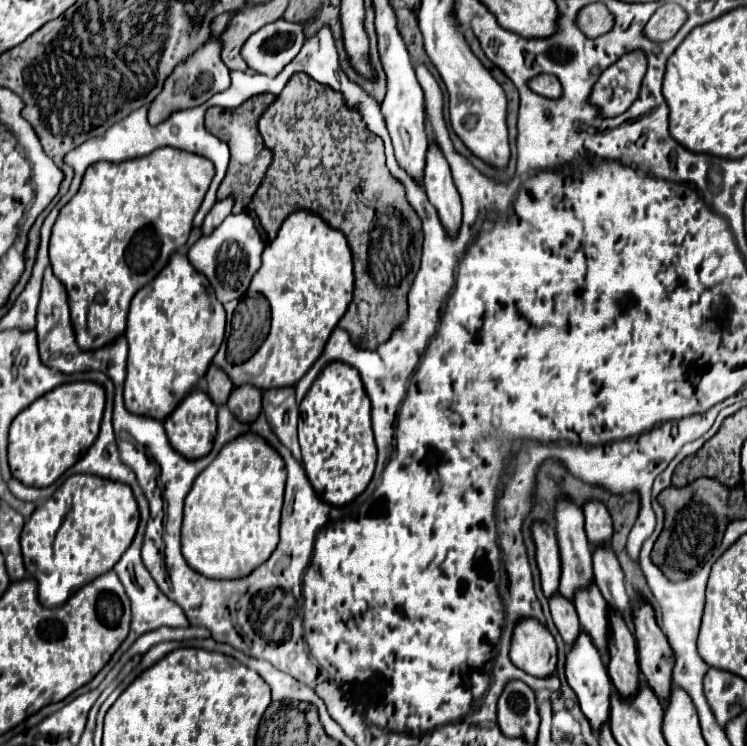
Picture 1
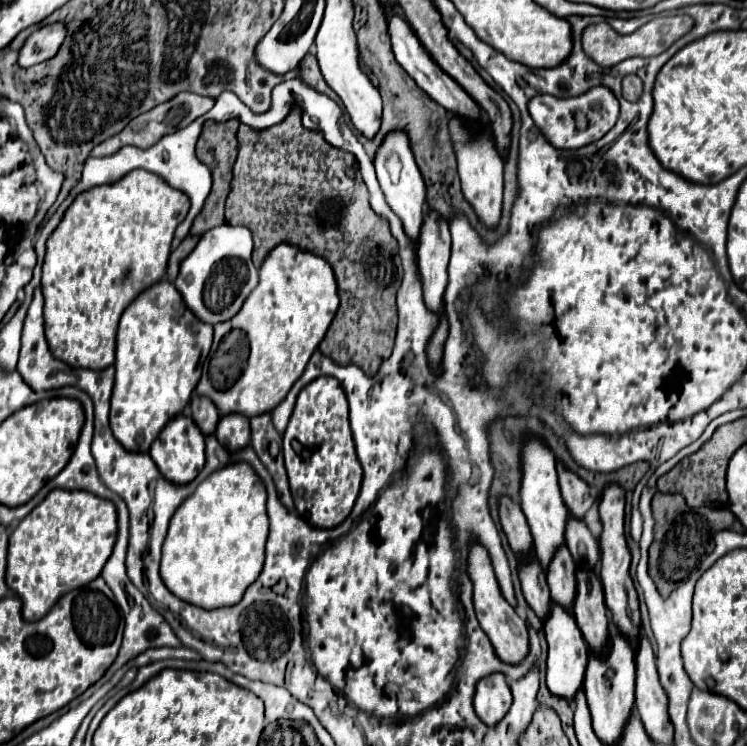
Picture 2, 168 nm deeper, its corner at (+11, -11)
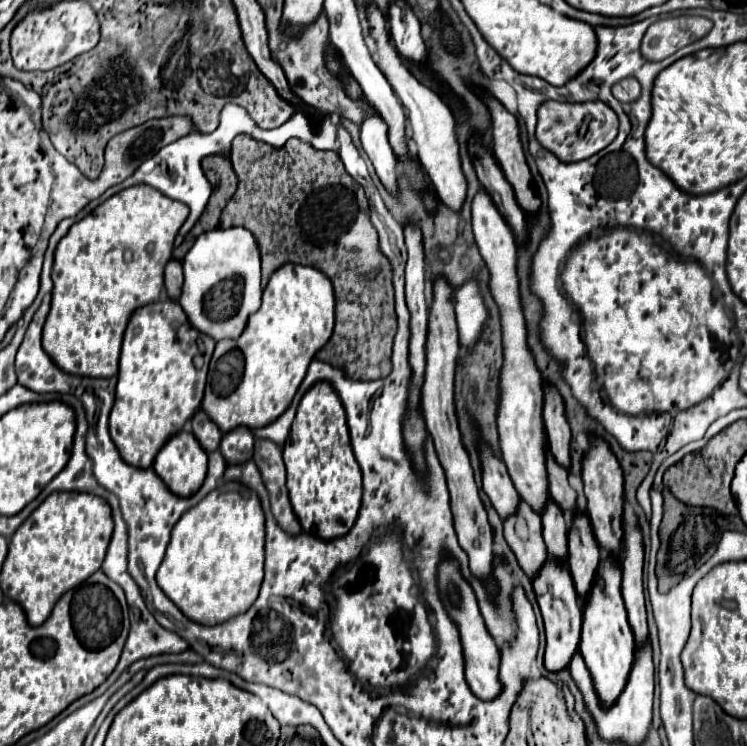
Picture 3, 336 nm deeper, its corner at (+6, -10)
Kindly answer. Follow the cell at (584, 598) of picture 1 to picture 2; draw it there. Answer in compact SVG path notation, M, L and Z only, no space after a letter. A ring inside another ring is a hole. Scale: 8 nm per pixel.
M561 545L547 569L547 583L551 589L553 603L561 603L565 609L573 607L575 593L577 593L577 579L575 579L575 563L569 555L569 549Z

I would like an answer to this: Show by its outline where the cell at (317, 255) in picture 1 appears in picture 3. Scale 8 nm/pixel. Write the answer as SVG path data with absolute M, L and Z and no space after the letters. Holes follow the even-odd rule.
M286 264L286 266L280 266L276 274L270 276L264 288L260 310L248 318L240 338L224 339L216 343L216 350L210 362L202 408L224 432L234 430L234 426L246 426L252 430L262 428L272 420L276 420L290 406L302 378L306 376L308 364L312 362L314 354L332 336L334 306L336 306L336 300L334 300L332 280L316 268Z

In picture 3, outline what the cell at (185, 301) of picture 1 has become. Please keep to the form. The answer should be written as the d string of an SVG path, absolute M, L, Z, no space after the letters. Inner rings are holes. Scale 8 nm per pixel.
M172 298L146 304L130 316L120 354L116 402L110 412L110 436L128 464L150 468L162 444L200 408L214 344L214 338L188 322L182 306Z

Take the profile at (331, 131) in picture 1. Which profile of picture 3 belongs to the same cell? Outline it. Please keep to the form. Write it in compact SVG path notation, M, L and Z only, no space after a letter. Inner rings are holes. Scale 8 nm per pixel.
M238 134L232 140L232 166L238 176L238 190L222 212L220 228L244 226L248 228L262 254L262 284L266 286L270 274L286 264L314 266L332 278L336 292L336 326L328 344L316 354L318 360L342 368L352 380L378 380L392 372L392 342L396 334L394 286L390 260L380 252L378 232L370 222L370 208L364 188L350 178L342 158L332 150L316 150L314 146L290 138L282 148L268 146L248 134Z

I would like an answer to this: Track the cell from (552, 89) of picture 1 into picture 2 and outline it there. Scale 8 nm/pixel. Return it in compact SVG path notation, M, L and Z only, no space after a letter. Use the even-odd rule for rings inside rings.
M593 87L583 95L567 97L567 99L557 99L553 95L537 95L535 99L529 101L529 113L535 125L539 127L539 131L553 147L569 151L599 141L617 123L619 101L607 87Z

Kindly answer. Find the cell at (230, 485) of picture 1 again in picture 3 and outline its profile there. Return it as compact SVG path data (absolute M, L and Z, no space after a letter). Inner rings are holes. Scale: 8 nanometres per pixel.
M224 482L202 498L172 528L156 580L162 592L194 622L222 624L246 612L264 576L264 512L258 494L240 482Z

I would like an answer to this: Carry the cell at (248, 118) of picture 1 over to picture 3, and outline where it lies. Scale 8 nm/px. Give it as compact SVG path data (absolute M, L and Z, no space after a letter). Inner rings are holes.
M224 154L206 156L202 160L202 170L212 184L212 196L210 196L210 202L208 202L202 218L194 224L194 232L190 230L190 234L186 234L184 242L174 250L174 258L184 258L200 234L218 228L220 214L222 214L224 206L228 204L228 200L232 198L236 184L238 184L230 156L224 156Z

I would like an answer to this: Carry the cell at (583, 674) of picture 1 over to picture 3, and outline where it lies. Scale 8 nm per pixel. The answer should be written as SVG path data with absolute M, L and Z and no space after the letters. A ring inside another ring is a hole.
M554 560L546 562L546 566L540 570L538 578L532 584L534 584L538 606L544 618L544 628L546 628L546 654L544 654L546 670L562 672L570 668L570 662L580 648L580 636L582 636L582 608L580 606L582 602L578 602L578 594L574 590L570 570L566 566L560 566Z

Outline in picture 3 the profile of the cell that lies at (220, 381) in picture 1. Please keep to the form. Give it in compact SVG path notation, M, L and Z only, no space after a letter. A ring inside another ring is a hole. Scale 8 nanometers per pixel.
M198 410L192 416L192 434L198 438L200 446L206 452L218 450L218 442L222 440L222 430L208 418L208 414L204 410Z

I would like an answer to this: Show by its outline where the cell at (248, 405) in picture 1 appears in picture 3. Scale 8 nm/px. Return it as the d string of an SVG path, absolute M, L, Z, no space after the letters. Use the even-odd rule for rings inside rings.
M238 426L224 434L220 442L220 452L228 464L242 464L252 458L254 434L246 426Z

